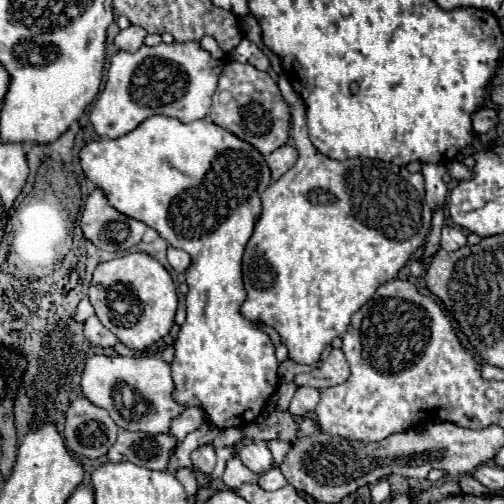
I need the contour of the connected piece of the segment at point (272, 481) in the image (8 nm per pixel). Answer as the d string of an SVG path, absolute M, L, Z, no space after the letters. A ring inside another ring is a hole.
M270 469L270 471L264 471L258 479L258 485L266 491L276 491L280 487L284 487L288 481L284 479L284 475L280 473L280 469Z

